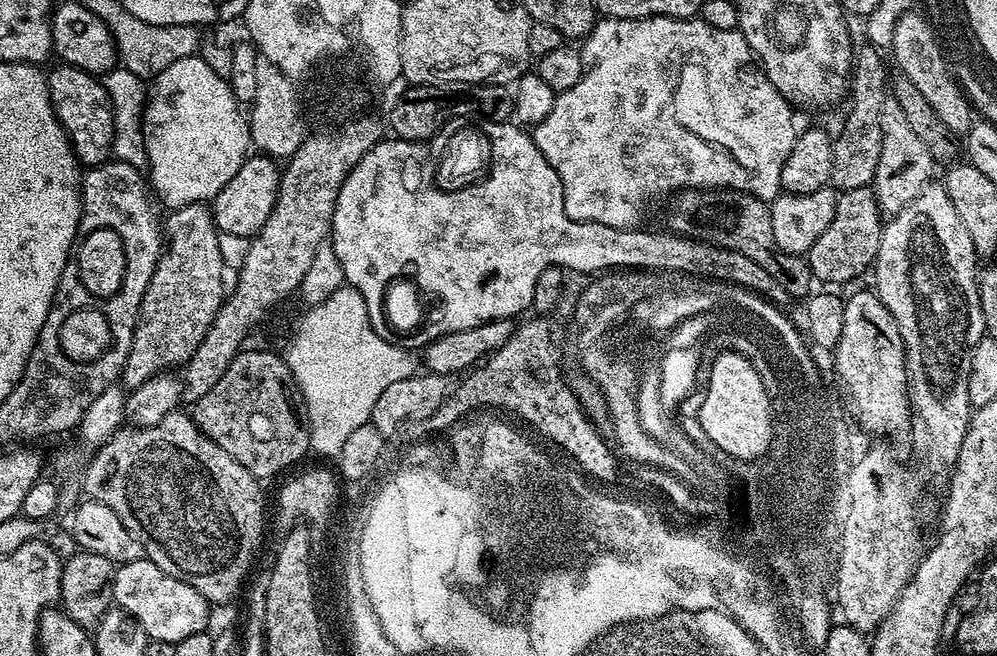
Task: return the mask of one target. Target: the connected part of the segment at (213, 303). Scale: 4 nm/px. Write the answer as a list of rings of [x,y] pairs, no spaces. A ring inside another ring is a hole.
[[[207,203],[190,204],[173,208],[167,215],[168,220],[166,216],[162,224],[164,241],[158,266],[140,303],[140,316],[136,319],[130,354],[126,358],[126,366],[122,373],[123,387],[128,390],[142,386],[144,382],[150,382],[150,378],[154,378],[160,372],[176,370],[187,364],[194,350],[198,350],[202,338],[206,338],[206,330],[210,330],[220,305],[226,299],[224,252],[220,249],[222,236],[213,221],[211,207]]]

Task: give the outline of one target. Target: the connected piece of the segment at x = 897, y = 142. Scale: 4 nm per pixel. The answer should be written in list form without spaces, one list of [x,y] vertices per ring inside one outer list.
[[[891,98],[885,100],[882,110],[882,154],[878,158],[878,170],[870,185],[881,213],[898,213],[907,204],[914,202],[914,198],[918,198],[918,194],[933,179],[932,168],[934,161],[930,150],[914,135],[914,130],[910,130],[902,106]]]

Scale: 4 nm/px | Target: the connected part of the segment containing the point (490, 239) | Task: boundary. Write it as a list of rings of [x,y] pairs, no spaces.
[[[457,117],[444,123],[440,131],[427,142],[401,140],[399,138],[381,139],[379,144],[375,144],[360,159],[358,166],[354,166],[354,170],[350,170],[346,182],[340,188],[334,218],[332,219],[330,243],[334,254],[338,254],[338,262],[342,262],[344,267],[345,281],[360,291],[366,302],[366,314],[370,314],[370,322],[374,326],[374,330],[378,335],[384,336],[386,342],[398,344],[401,348],[412,350],[415,349],[414,346],[418,346],[418,348],[425,347],[430,341],[437,340],[437,338],[446,334],[454,334],[458,330],[470,330],[474,326],[485,324],[491,320],[516,318],[516,315],[523,308],[527,309],[531,305],[534,298],[534,282],[538,282],[538,274],[542,274],[542,270],[553,266],[563,268],[572,274],[585,274],[584,272],[604,274],[609,270],[647,269],[659,273],[680,273],[687,278],[705,276],[708,282],[725,281],[730,284],[737,284],[738,287],[748,288],[777,306],[784,306],[784,303],[789,303],[788,292],[782,290],[782,286],[778,286],[778,282],[774,282],[774,278],[770,278],[770,274],[766,274],[766,270],[762,270],[762,266],[758,266],[758,262],[750,262],[750,258],[746,258],[746,254],[731,252],[725,248],[719,248],[716,244],[707,244],[701,240],[691,240],[689,236],[678,236],[676,233],[667,230],[640,232],[641,230],[636,228],[615,228],[614,226],[591,224],[585,220],[571,220],[564,209],[564,191],[562,190],[558,170],[554,166],[550,166],[550,162],[542,154],[542,150],[538,150],[538,146],[532,140],[531,135],[516,122],[507,124],[485,123],[482,131],[492,145],[491,163],[486,175],[483,177],[485,180],[481,184],[472,182],[467,186],[460,186],[454,192],[444,191],[437,185],[438,159],[443,155],[445,146],[454,134],[460,133],[465,128],[466,118]]]

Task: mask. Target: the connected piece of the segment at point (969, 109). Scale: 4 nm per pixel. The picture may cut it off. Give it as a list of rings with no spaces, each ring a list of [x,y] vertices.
[[[919,11],[907,12],[898,20],[898,26],[894,28],[890,55],[896,59],[896,64],[900,67],[897,69],[903,76],[910,78],[910,82],[914,82],[915,88],[921,92],[922,98],[930,102],[930,110],[938,114],[941,122],[956,137],[967,137],[970,126],[974,122],[974,105],[971,99],[965,96],[948,61],[944,59],[944,51],[940,49],[940,42],[932,31],[931,23]]]

